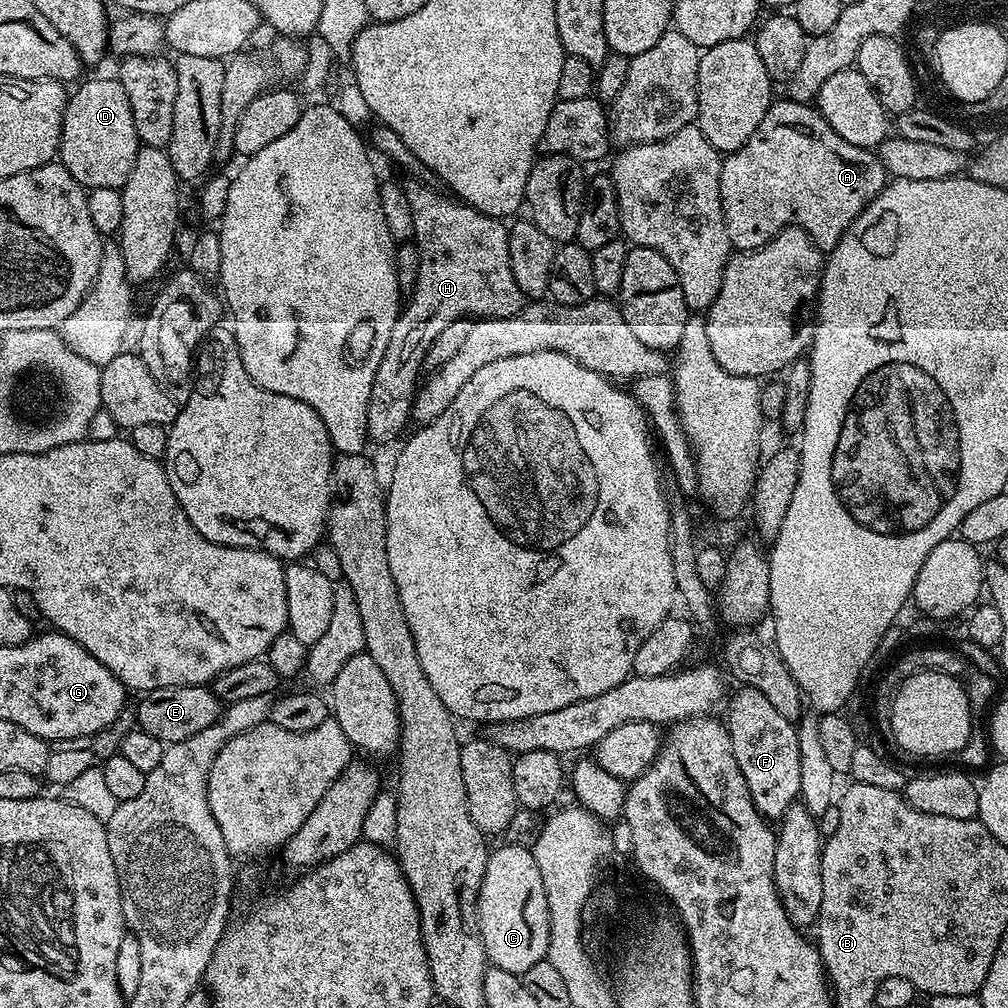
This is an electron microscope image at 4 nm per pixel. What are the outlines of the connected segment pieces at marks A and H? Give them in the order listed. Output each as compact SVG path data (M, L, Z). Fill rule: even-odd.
M791 98L783 99L777 99L766 110L766 118L762 118L762 122L758 122L758 130L754 130L754 134L750 134L746 146L742 146L736 152L727 153L723 157L720 166L720 197L722 198L722 214L726 222L728 240L731 242L733 249L736 250L761 248L763 244L770 242L784 228L795 226L802 229L816 244L817 248L831 250L840 241L844 231L856 221L858 214L862 214L862 210L868 205L869 200L873 200L884 188L886 173L879 155L875 151L854 146L850 142L846 142L846 138L838 138L838 134L834 134L834 130L830 130L826 118L822 118L820 111L813 107L811 103Z
M408 178L403 181L403 185L406 202L410 202L410 210L414 214L412 240L420 261L417 285L394 322L394 334L390 334L386 354L382 362L378 362L378 374L374 374L374 386L370 386L368 438L373 445L388 444L396 439L399 441L405 435L404 427L412 420L412 402L418 391L426 350L430 350L434 338L438 338L438 334L442 334L442 330L446 330L450 322L469 318L510 318L526 307L524 291L518 286L518 282L514 282L514 270L510 270L508 228L503 219L482 214L477 208L456 198L443 200L445 197L441 193L421 184L419 180Z

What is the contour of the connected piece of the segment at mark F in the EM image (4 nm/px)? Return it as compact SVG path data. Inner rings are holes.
M752 687L738 688L740 689L733 698L731 695L726 706L730 746L734 750L734 758L738 758L738 770L742 770L742 778L746 778L746 786L750 790L754 806L765 820L776 822L784 817L790 805L797 803L800 795L799 758L802 749L800 736L796 733L797 725L778 714L765 694Z

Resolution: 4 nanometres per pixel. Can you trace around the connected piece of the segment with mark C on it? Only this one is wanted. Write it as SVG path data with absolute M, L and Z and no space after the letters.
M523 843L502 844L501 848L493 847L488 853L486 874L482 878L476 903L476 915L480 918L480 933L489 965L507 972L523 974L535 963L542 962L547 957L550 942L550 910L546 906L546 886L542 886L542 873L538 871L538 862L534 862L531 847Z

